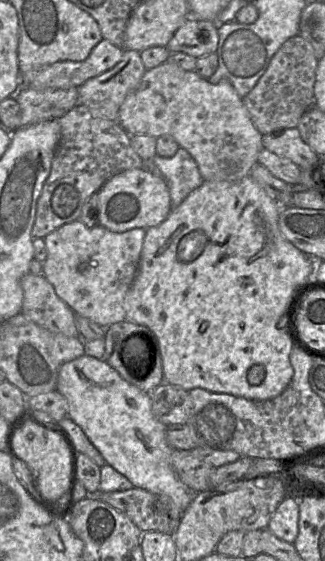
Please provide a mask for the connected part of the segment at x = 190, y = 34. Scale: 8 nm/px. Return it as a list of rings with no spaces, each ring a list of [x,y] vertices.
[[[187,19],[175,32],[166,48],[172,53],[186,53],[195,58],[214,53],[219,42],[215,21]]]

